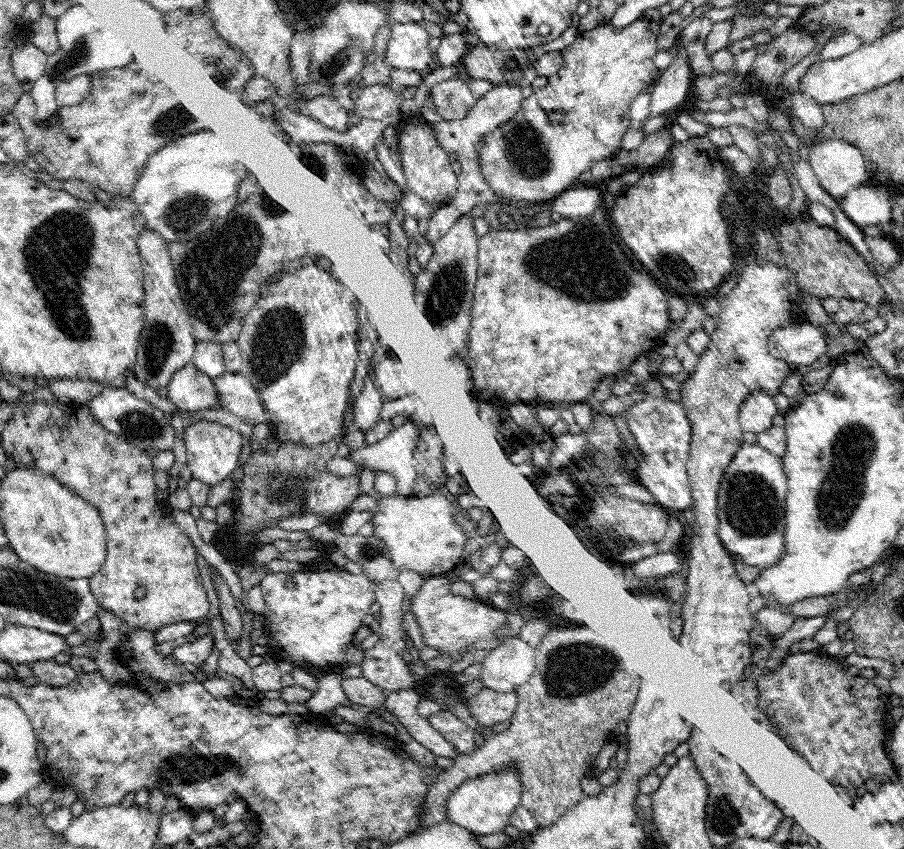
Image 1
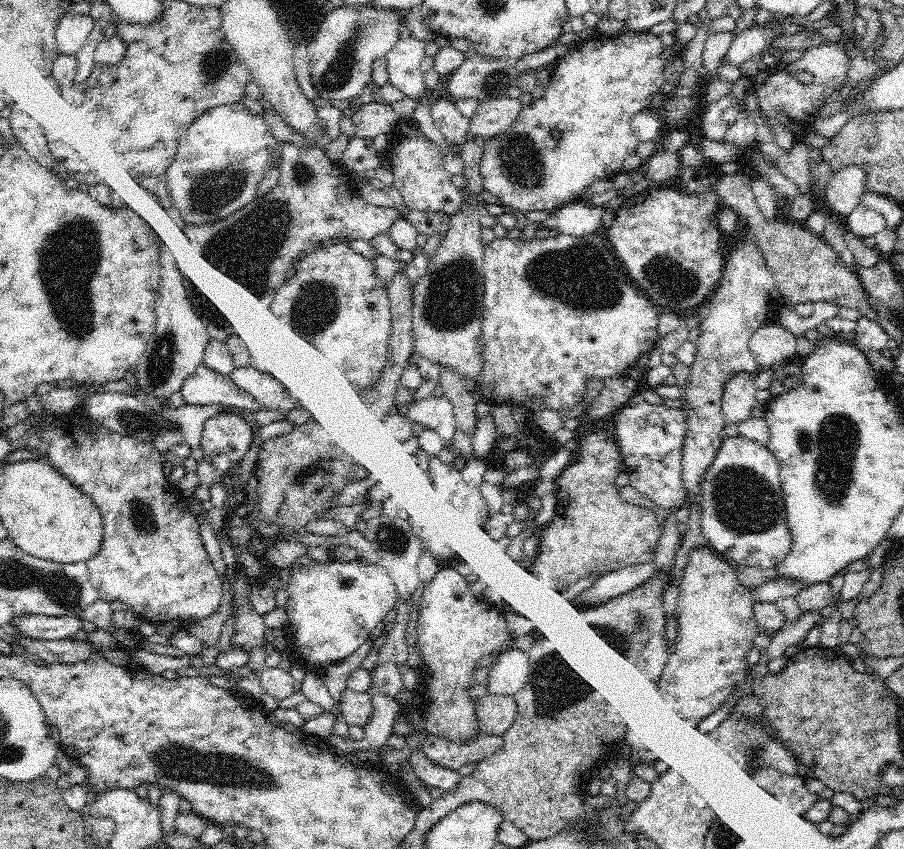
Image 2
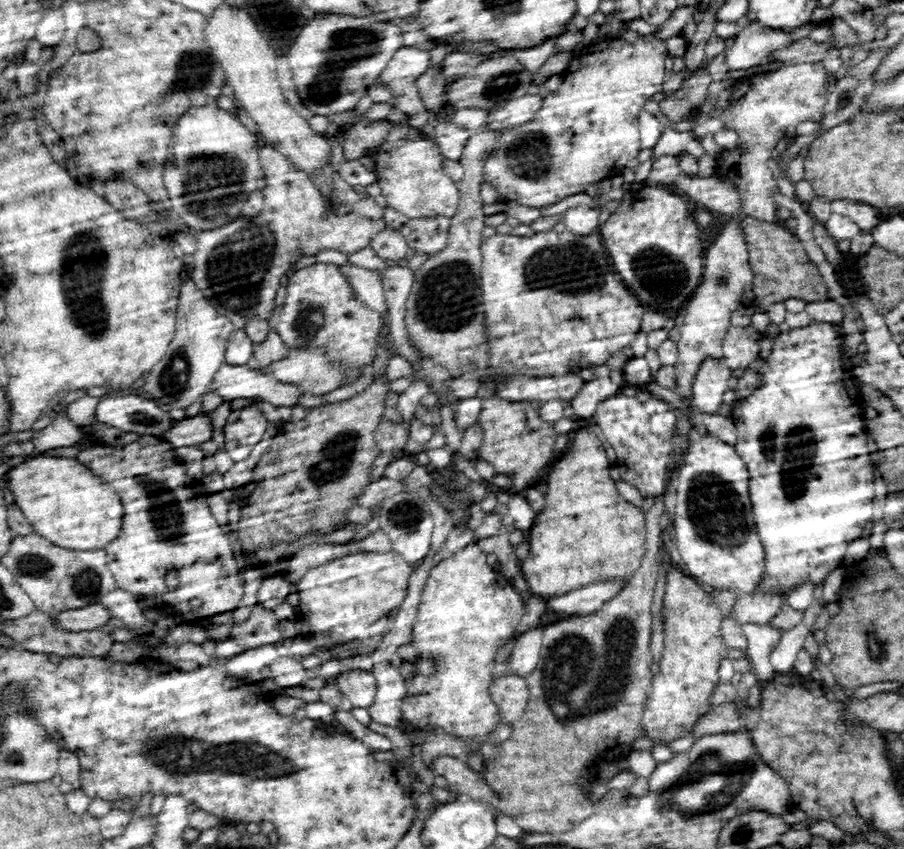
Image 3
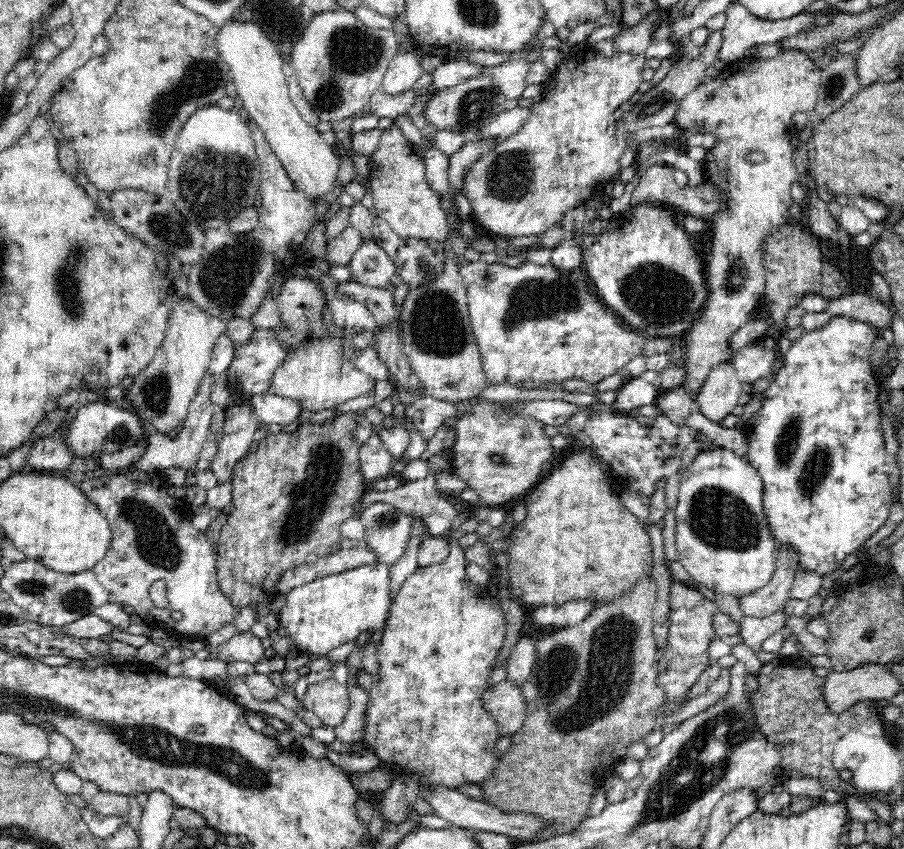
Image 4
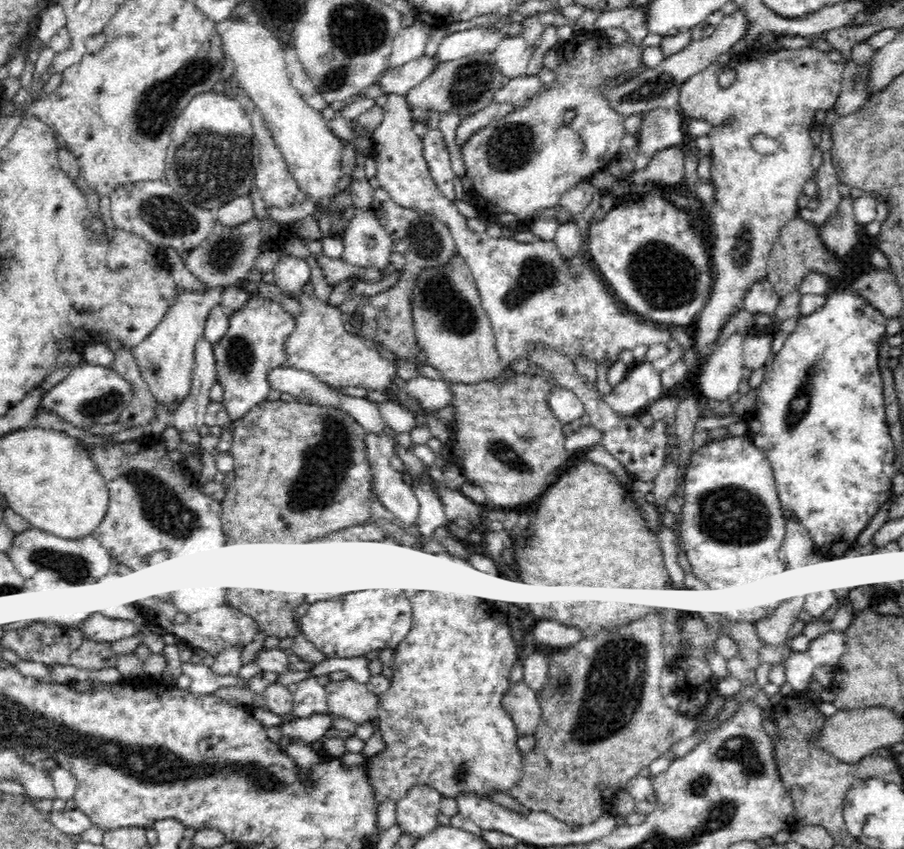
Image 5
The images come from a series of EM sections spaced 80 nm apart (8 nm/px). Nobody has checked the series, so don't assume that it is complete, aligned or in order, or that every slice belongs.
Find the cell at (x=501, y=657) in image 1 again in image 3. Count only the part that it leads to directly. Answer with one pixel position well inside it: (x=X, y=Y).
(x=526, y=652)

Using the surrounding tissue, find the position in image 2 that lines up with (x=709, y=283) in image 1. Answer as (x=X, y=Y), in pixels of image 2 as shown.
(x=699, y=291)

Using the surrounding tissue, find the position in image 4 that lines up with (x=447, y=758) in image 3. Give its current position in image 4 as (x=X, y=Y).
(x=427, y=781)

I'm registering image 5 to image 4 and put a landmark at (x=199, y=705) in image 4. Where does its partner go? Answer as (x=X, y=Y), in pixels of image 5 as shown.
(x=213, y=719)

